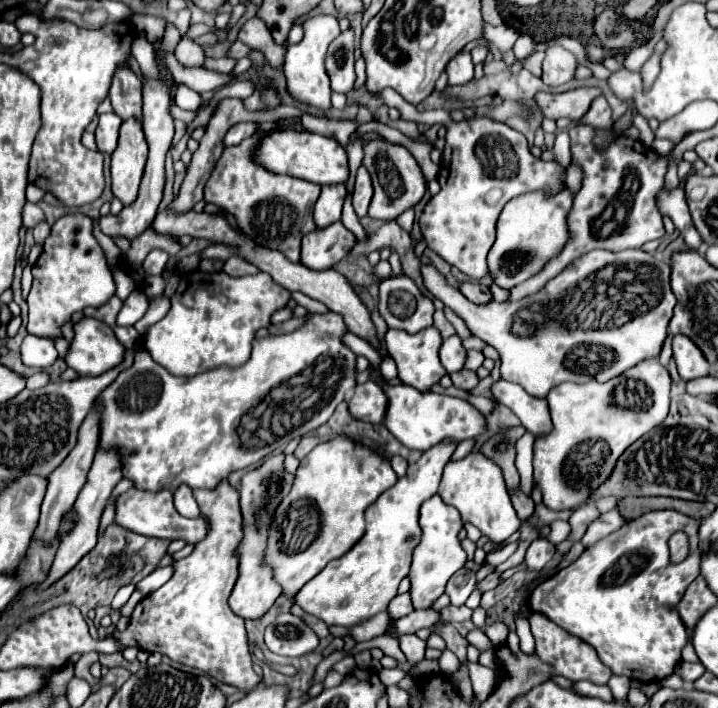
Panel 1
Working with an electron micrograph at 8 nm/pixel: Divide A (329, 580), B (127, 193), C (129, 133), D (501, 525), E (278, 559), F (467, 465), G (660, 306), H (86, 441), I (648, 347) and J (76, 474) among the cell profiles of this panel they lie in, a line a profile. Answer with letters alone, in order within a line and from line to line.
A
B C
D F
E
G I
H J

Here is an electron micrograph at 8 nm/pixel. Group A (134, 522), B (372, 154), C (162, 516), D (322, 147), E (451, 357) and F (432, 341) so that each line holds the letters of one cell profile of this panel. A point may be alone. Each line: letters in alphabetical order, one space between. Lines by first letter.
A C
B
D
E
F

